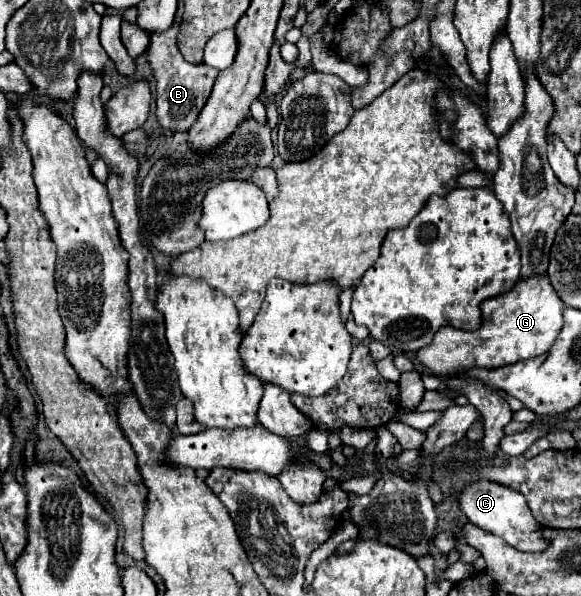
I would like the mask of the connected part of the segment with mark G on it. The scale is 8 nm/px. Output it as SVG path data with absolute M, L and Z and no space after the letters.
M547 278L519 280L511 292L489 298L481 304L483 322L477 330L461 330L443 326L433 342L417 350L417 360L437 376L465 376L473 368L495 370L519 360L545 354L563 328L561 310L565 304L559 300Z

